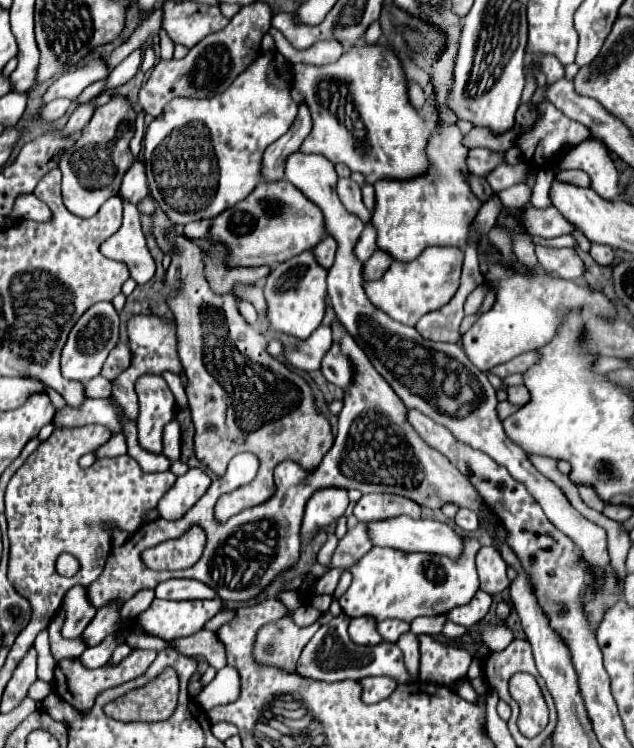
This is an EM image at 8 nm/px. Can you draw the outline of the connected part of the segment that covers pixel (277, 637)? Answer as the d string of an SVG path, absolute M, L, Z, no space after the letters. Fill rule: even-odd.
M290 617L266 624L258 631L254 657L258 657L266 665L276 665L294 673L302 649L312 639L318 627L319 622L308 627L296 627Z

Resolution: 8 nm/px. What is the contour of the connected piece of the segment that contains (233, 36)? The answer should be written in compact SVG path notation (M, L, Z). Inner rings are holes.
M256 1L242 7L224 29L204 37L198 45L194 45L184 59L160 59L154 65L146 85L142 85L140 89L138 97L142 109L148 115L156 117L174 97L212 97L214 93L222 93L230 85L230 81L234 81L234 77L260 55L260 41L270 29L270 19L270 5L264 1Z

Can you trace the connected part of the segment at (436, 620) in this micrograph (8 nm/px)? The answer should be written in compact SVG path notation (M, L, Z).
M438 615L438 617L416 617L412 623L410 623L410 631L414 635L420 635L420 633L426 633L426 635L440 635L442 627L444 627L444 621L446 617L444 615Z

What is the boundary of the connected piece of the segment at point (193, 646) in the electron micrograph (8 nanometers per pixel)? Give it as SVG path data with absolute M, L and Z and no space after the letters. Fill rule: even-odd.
M202 629L192 637L176 639L174 645L184 655L204 655L204 659L214 667L222 669L226 665L226 649L214 631Z

